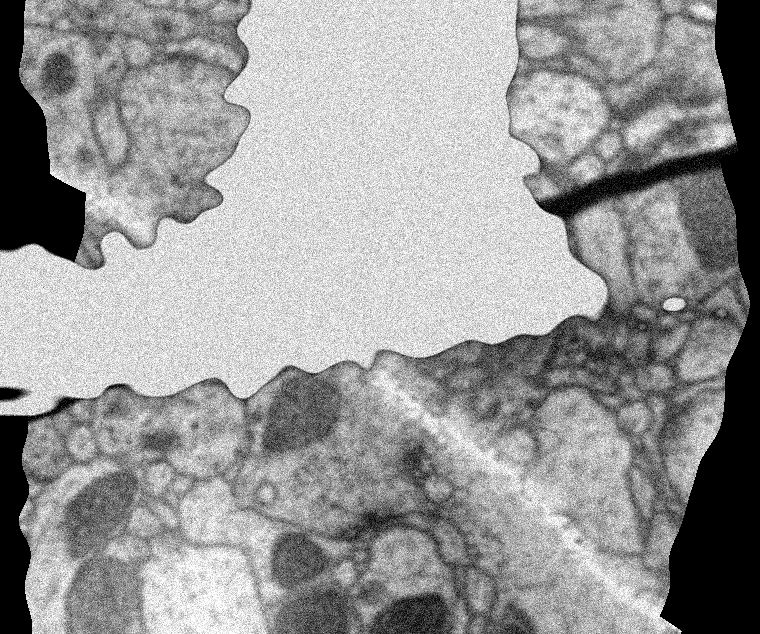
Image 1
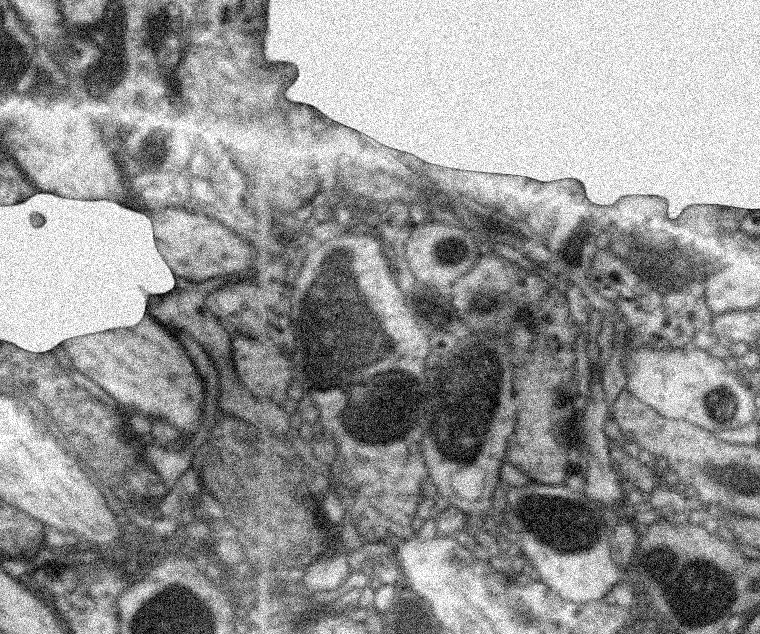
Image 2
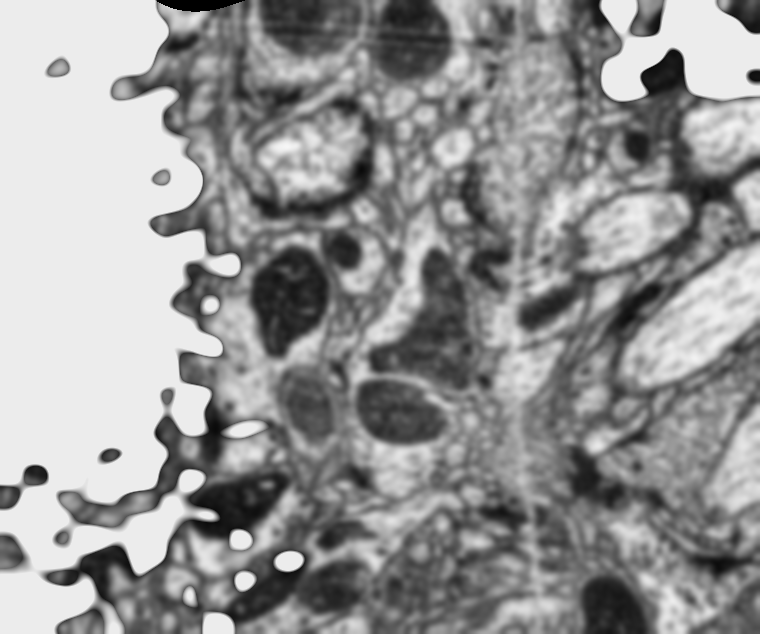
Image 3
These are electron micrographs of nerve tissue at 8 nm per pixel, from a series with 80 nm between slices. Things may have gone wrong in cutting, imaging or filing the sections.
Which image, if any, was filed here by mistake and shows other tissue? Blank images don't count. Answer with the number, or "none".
1

